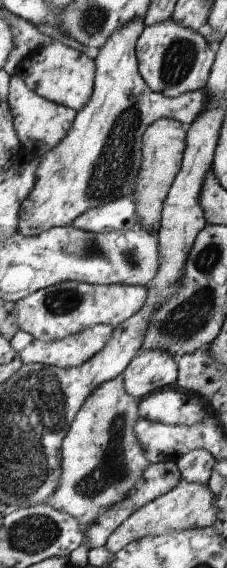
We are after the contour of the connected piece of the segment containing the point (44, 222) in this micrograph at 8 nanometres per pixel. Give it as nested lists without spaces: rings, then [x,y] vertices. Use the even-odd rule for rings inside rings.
[[[144,19],[129,21],[123,29],[117,29],[99,49],[99,56],[95,59],[97,71],[91,99],[83,110],[77,113],[67,137],[63,137],[59,145],[55,145],[54,149],[40,157],[35,187],[31,189],[19,211],[18,234],[35,237],[55,227],[67,227],[73,225],[73,221],[81,217],[87,209],[97,209],[121,197],[133,197],[142,161],[142,137],[149,125],[160,118],[172,118],[189,126],[205,109],[209,101],[205,88],[171,98],[153,91],[145,83],[139,73],[135,54],[136,43],[144,30]]]

